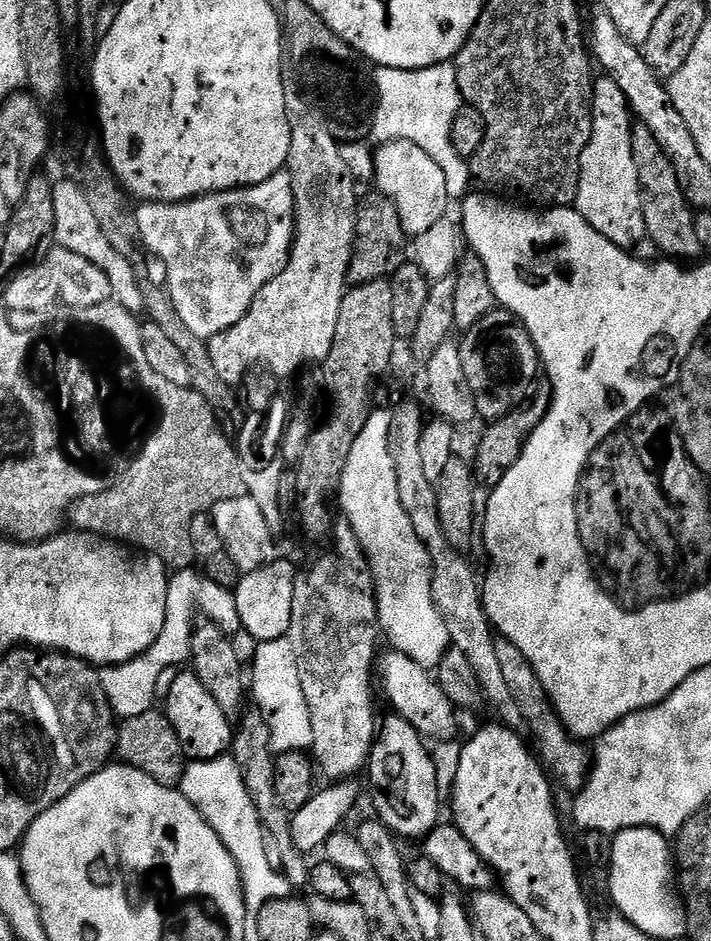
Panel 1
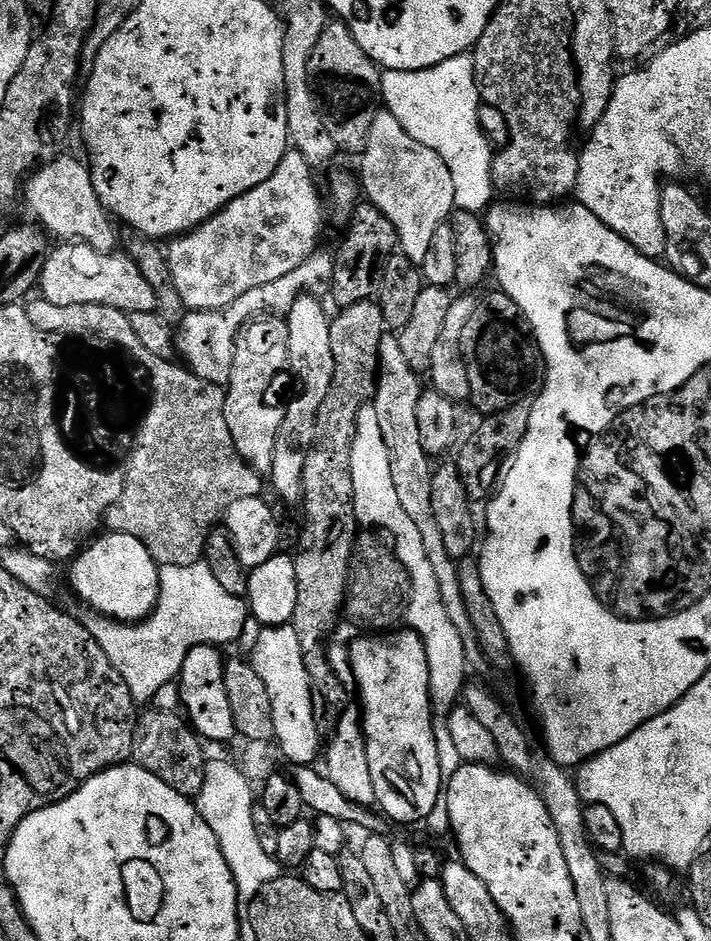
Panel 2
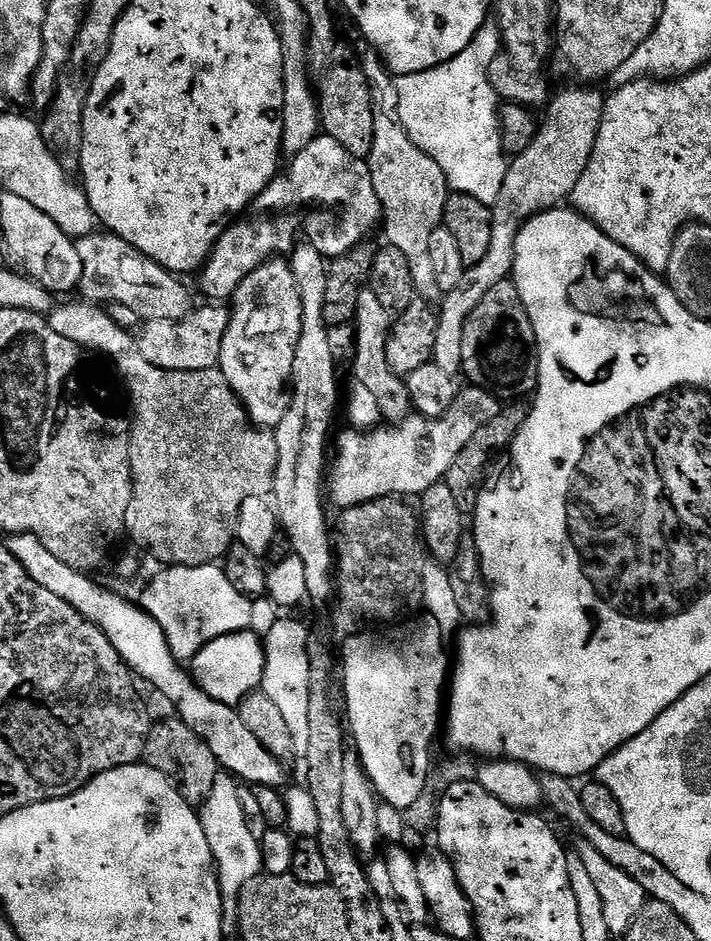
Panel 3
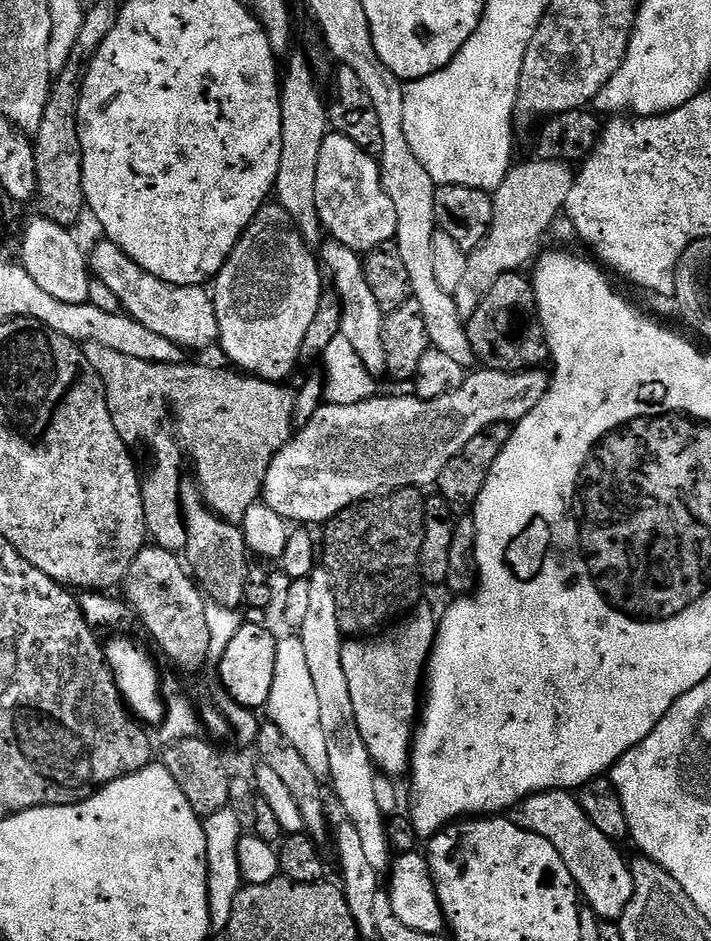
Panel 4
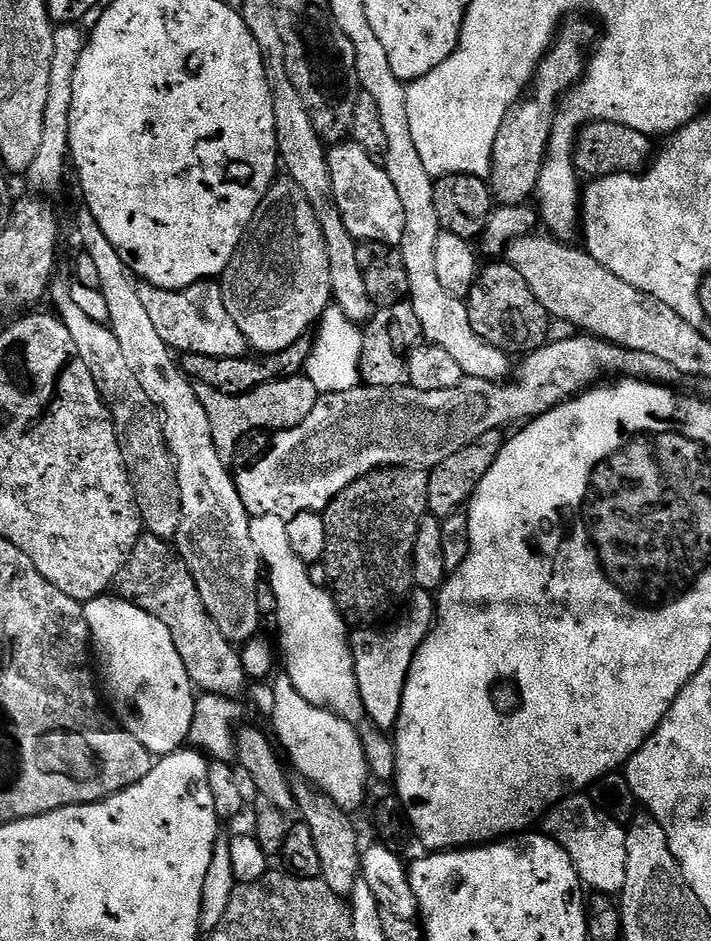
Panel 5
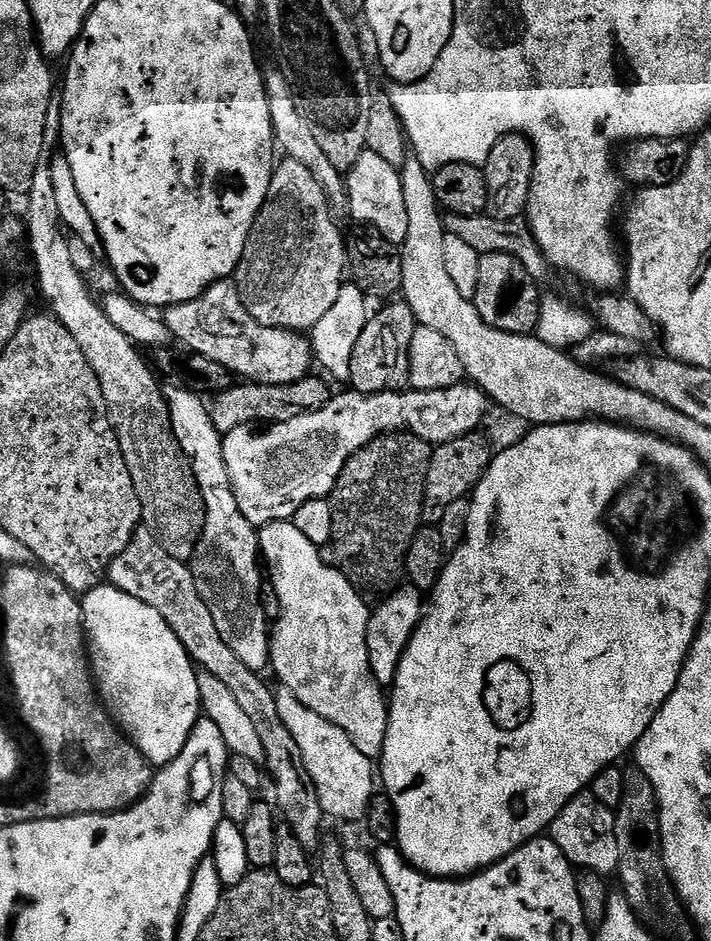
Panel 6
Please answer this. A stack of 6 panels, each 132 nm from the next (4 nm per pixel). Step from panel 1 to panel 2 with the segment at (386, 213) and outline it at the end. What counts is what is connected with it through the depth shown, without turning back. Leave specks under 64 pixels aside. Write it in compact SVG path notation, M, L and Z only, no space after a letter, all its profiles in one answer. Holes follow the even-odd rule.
M357 203L348 218L348 223L350 224L344 240L333 257L335 268L328 291L329 297L332 296L336 304L335 307L339 309L371 300L379 293L385 262L399 247L397 231L394 230L393 223L370 203Z

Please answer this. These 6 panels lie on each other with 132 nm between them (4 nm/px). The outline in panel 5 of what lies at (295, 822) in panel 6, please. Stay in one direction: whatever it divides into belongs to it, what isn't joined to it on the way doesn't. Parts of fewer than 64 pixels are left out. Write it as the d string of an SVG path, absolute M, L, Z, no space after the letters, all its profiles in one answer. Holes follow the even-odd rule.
M151 534L141 535L126 566L122 566L117 574L114 588L123 599L146 610L146 614L154 614L154 618L170 630L170 638L174 638L174 646L178 646L178 655L182 658L182 666L186 666L186 674L190 674L193 685L201 693L231 698L240 696L244 683L247 685L250 680L244 672L241 653L237 645L230 643L222 630L218 630L214 618L210 618L190 570L169 541Z

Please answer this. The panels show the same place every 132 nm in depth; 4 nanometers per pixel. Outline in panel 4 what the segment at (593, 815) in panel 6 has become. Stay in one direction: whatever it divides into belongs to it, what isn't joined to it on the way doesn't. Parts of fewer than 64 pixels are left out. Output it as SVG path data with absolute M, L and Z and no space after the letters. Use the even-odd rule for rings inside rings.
M571 791L535 792L511 809L510 819L522 826L522 830L530 830L546 838L546 842L558 850L562 862L566 862L566 870L570 870L574 878L579 895L595 916L600 917L601 921L619 921L634 894L634 878L629 861L624 861L623 854L616 849L619 848L617 841L594 826Z

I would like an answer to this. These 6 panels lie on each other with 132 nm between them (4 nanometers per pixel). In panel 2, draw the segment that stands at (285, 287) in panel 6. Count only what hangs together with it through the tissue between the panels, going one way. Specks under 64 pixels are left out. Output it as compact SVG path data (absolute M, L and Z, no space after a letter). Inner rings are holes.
M261 314L248 321L240 329L236 336L236 349L234 350L234 362L230 370L230 378L224 394L224 413L226 414L226 426L230 426L230 438L234 438L236 449L242 454L257 472L264 474L271 469L274 458L274 442L280 429L280 423L284 417L283 411L278 407L267 408L264 405L264 395L272 384L272 379L288 368L288 321L276 314Z

